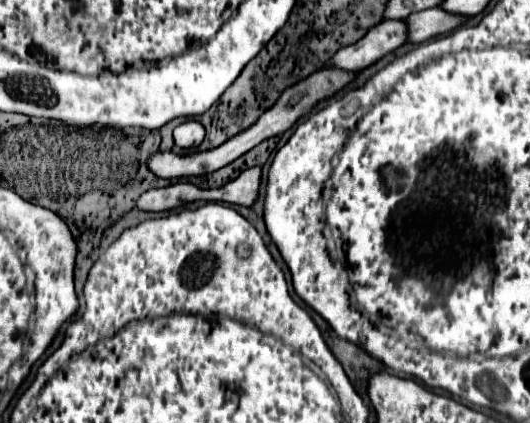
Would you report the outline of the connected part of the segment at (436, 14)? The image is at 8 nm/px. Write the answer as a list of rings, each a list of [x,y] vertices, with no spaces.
[[[439,7],[419,11],[419,13],[413,13],[413,15],[409,15],[405,19],[407,41],[409,43],[425,43],[431,37],[437,37],[441,33],[453,31],[461,23],[465,23],[465,17],[445,13]]]

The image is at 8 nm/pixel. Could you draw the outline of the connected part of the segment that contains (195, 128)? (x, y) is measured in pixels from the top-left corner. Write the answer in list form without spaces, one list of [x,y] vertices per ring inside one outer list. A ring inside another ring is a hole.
[[[185,121],[179,127],[175,127],[173,137],[175,137],[177,147],[183,147],[183,149],[199,147],[203,137],[205,137],[205,129],[199,121]]]

